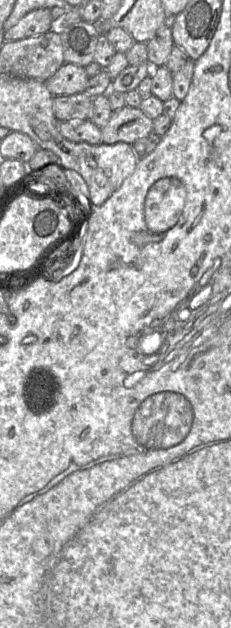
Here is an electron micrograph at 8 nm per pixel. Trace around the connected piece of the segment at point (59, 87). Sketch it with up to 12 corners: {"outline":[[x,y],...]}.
{"outline":[[64,63],[44,83],[53,96],[84,92],[84,67]]}

